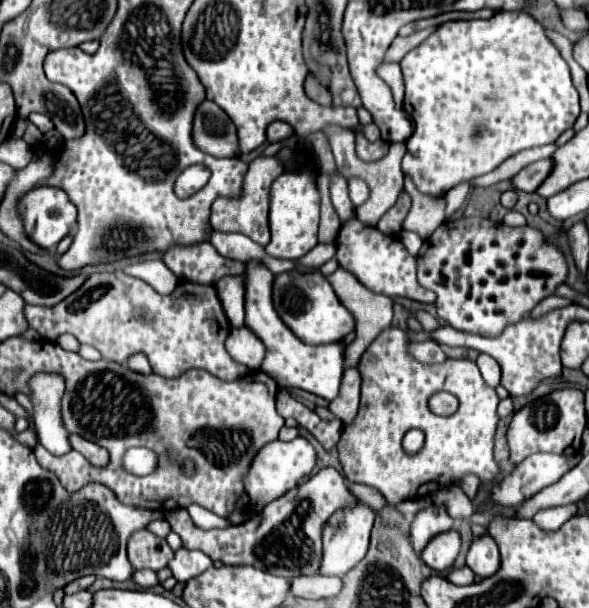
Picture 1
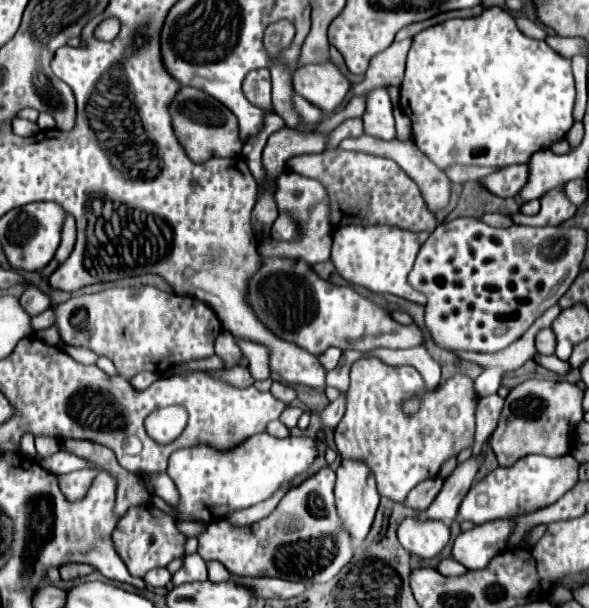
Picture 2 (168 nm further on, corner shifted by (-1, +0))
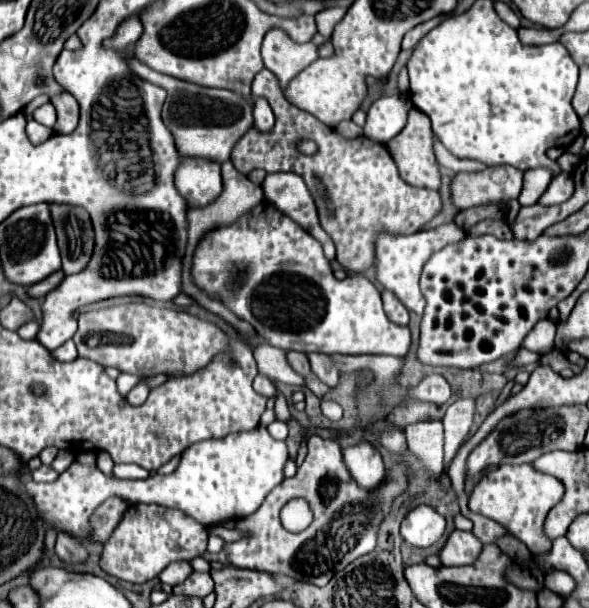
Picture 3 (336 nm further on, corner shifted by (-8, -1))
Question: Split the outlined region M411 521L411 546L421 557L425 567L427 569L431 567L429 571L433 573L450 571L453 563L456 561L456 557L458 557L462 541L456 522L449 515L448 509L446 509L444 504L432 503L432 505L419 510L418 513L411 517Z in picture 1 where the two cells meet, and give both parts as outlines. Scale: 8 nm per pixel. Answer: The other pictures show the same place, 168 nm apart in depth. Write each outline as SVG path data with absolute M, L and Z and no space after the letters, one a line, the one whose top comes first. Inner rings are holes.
M444 504L428 505L411 517L411 521L410 542L417 554L422 553L433 537L456 527Z
M457 527L433 537L422 553L418 553L425 567L431 567L431 572L450 571L461 548L461 536Z

